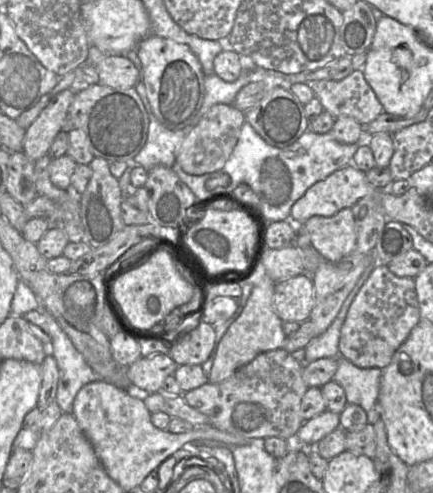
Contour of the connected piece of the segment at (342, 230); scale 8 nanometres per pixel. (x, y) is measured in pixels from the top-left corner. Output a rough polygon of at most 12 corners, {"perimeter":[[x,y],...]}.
{"perimeter":[[351,208],[303,224],[312,247],[329,262],[355,250]]}

